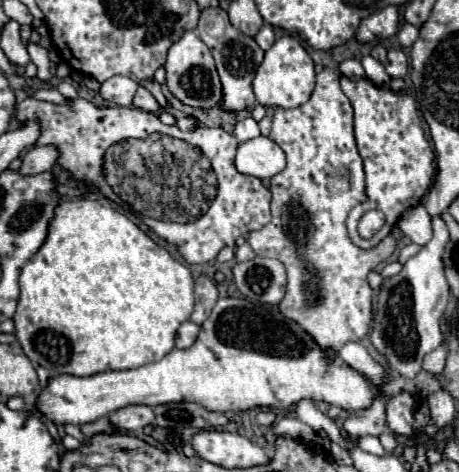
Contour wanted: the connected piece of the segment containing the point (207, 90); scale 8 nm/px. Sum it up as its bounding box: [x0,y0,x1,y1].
[164,30,224,110]

